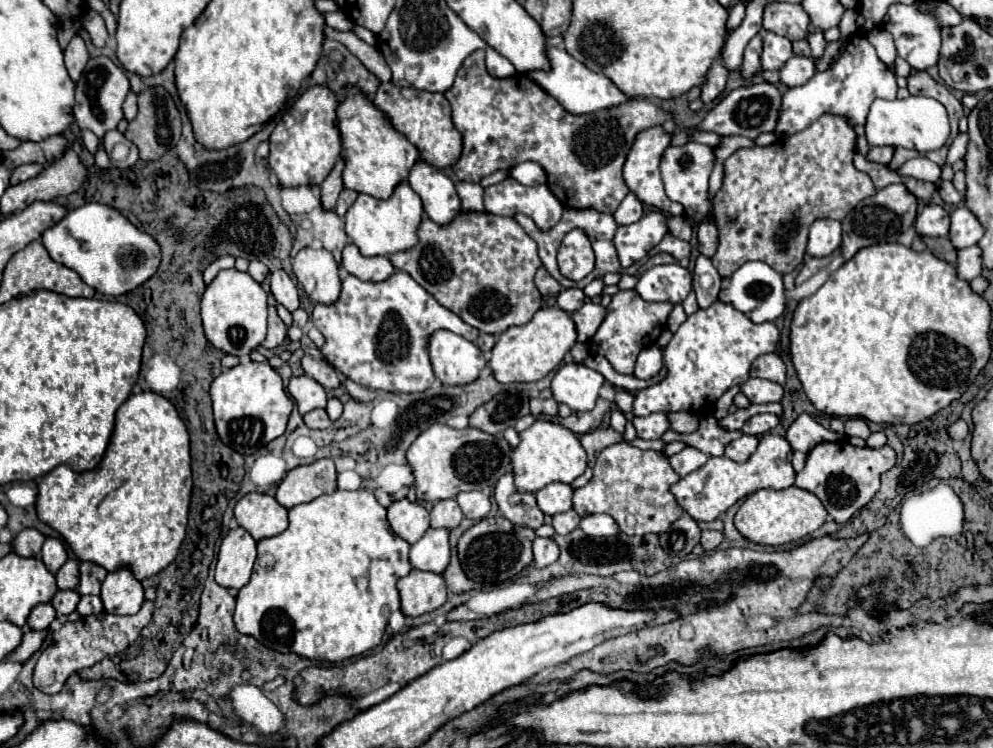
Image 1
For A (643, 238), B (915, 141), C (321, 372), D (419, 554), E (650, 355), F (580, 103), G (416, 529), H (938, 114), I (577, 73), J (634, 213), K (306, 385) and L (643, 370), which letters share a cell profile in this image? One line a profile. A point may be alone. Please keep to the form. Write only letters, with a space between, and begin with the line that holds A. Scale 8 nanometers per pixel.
A
B H
C
D
E L
F I
G
J
K

